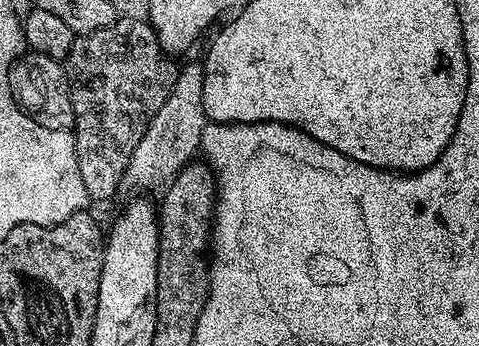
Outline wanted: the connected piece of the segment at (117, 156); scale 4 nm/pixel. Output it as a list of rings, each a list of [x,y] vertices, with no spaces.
[[[126,16],[115,19],[107,28],[95,32],[75,35],[64,67],[70,78],[70,97],[74,107],[74,126],[72,135],[76,146],[76,158],[80,166],[80,179],[91,201],[110,200],[122,188],[122,179],[128,170],[128,162],[133,158],[136,146],[144,130],[156,118],[156,110],[164,106],[168,91],[168,80],[162,77],[164,53],[158,45],[154,27],[145,19],[133,20]]]

